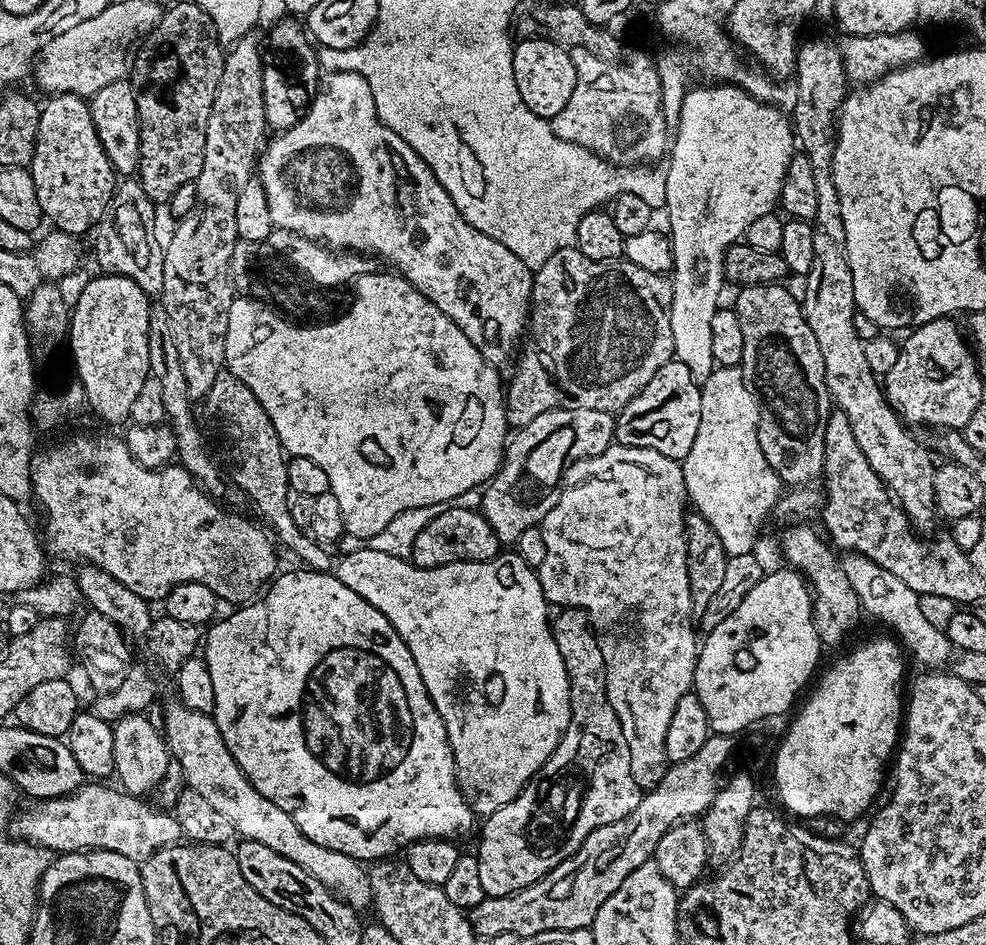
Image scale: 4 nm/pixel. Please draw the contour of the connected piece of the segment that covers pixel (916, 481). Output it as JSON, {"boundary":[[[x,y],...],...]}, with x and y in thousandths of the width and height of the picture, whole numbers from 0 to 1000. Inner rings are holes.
{"boundary":[[[834,40],[814,43],[808,52],[805,81],[809,86],[810,101],[801,127],[814,164],[822,167],[826,197],[830,204],[830,222],[823,236],[826,273],[815,296],[817,305],[812,326],[834,371],[839,413],[847,431],[862,444],[870,472],[908,528],[916,533],[924,556],[930,562],[940,563],[948,557],[951,546],[947,521],[949,491],[945,489],[942,478],[917,453],[919,451],[912,437],[900,424],[890,398],[878,381],[877,361],[870,358],[869,349],[866,348],[865,334],[870,328],[870,296],[858,265],[856,217],[850,207],[847,177],[850,122],[860,103],[855,54]]]}

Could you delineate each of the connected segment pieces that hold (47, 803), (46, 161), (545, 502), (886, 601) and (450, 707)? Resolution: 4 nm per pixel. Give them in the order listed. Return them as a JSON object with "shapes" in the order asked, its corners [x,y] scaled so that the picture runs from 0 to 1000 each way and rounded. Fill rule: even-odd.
{"shapes":[[[[86,828],[68,841],[29,850],[32,851],[29,855],[11,865],[11,884],[42,899],[53,901],[53,904],[104,899],[119,902],[139,912],[156,904],[161,897],[184,892],[185,881],[173,858],[161,859],[146,851],[150,849],[143,843],[133,842],[118,832],[109,834],[105,830],[109,829]]],[[[57,99],[53,106],[47,109],[41,116],[41,132],[39,133],[39,146],[34,167],[30,175],[30,181],[34,188],[34,201],[39,201],[39,214],[41,223],[46,230],[54,233],[56,240],[62,246],[69,246],[73,250],[84,251],[85,244],[96,242],[105,230],[105,223],[114,215],[114,205],[120,194],[119,183],[114,181],[114,172],[108,167],[108,159],[103,159],[103,152],[99,150],[97,139],[93,132],[93,115],[88,105]]],[[[567,432],[565,436],[555,436],[554,438],[546,438],[546,442],[542,442],[542,447],[538,447],[533,450],[532,453],[526,454],[522,458],[523,461],[519,467],[514,467],[513,473],[509,478],[509,486],[507,489],[507,496],[502,499],[499,507],[494,509],[490,513],[489,522],[491,521],[491,526],[488,527],[486,537],[489,539],[491,547],[493,548],[493,552],[497,552],[497,557],[501,561],[501,565],[507,570],[508,577],[515,578],[515,576],[519,576],[522,571],[527,571],[531,566],[534,565],[535,562],[543,560],[545,556],[551,551],[552,546],[561,538],[562,534],[566,531],[566,527],[568,526],[569,519],[569,508],[570,505],[579,491],[584,490],[586,487],[593,486],[597,483],[605,483],[606,480],[611,480],[616,476],[616,474],[622,469],[623,458],[625,456],[625,446],[623,443],[622,437],[620,436],[612,436],[611,434],[594,434],[590,437],[590,444],[593,444],[596,448],[596,453],[592,449],[587,449],[585,437],[579,436],[578,434],[570,434]]],[[[875,590],[869,592],[867,595],[869,596],[868,605],[866,603],[861,604],[860,611],[868,622],[875,647],[879,651],[881,648],[882,651],[889,652],[895,659],[902,660],[910,669],[908,672],[911,674],[912,680],[920,689],[922,686],[925,689],[926,696],[931,702],[938,703],[936,705],[938,708],[956,708],[957,702],[961,697],[961,702],[967,697],[968,687],[961,678],[961,671],[958,666],[943,662],[943,658],[939,658],[933,640],[934,631],[927,624],[923,624],[923,620],[919,620],[919,616],[915,616],[915,612],[907,612],[907,607],[903,607],[903,603],[895,603],[895,599]]],[[[365,578],[361,580],[358,584],[353,584],[350,586],[346,593],[340,598],[339,607],[345,613],[345,617],[350,618],[353,621],[353,625],[361,628],[364,634],[375,637],[377,643],[382,643],[385,650],[394,656],[395,660],[400,662],[402,672],[404,676],[410,681],[411,686],[416,688],[418,693],[418,702],[424,705],[424,713],[426,714],[426,723],[434,732],[434,738],[440,743],[442,748],[442,756],[445,762],[449,764],[452,768],[452,777],[454,778],[454,784],[458,790],[458,797],[460,798],[460,825],[461,829],[467,831],[467,839],[471,841],[471,846],[475,848],[475,851],[479,855],[480,860],[486,861],[488,859],[488,865],[494,866],[500,863],[501,860],[508,855],[513,853],[516,847],[520,847],[523,840],[531,835],[533,830],[540,826],[541,821],[543,821],[545,815],[551,811],[553,806],[558,802],[558,798],[562,798],[565,787],[567,787],[568,782],[572,780],[572,771],[575,770],[578,760],[580,759],[580,744],[578,743],[578,728],[574,724],[574,716],[572,713],[572,702],[570,696],[566,693],[564,689],[564,680],[558,676],[558,648],[556,652],[556,647],[558,647],[558,640],[555,635],[552,634],[552,625],[548,619],[547,608],[542,607],[535,601],[531,601],[531,597],[527,593],[514,593],[514,587],[508,586],[500,590],[500,593],[494,593],[493,595],[460,595],[459,597],[453,597],[452,599],[444,599],[443,601],[424,601],[421,597],[415,595],[414,593],[409,593],[403,588],[397,588],[396,586],[387,586],[387,582],[375,582],[372,578]]]]}

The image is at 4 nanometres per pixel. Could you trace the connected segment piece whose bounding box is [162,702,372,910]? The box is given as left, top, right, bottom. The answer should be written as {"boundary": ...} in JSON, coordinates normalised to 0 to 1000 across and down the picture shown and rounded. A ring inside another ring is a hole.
{"boundary":[[[186,743],[177,744],[166,753],[164,775],[168,780],[171,797],[176,801],[177,807],[183,811],[186,829],[192,834],[201,836],[201,840],[205,840],[205,844],[211,846],[223,860],[229,861],[229,866],[233,866],[233,870],[246,888],[266,891],[266,895],[274,895],[274,899],[286,904],[286,908],[294,908],[294,912],[306,916],[306,921],[310,921],[310,925],[323,929],[323,933],[327,933],[327,938],[335,941],[338,948],[357,961],[369,963],[369,960],[374,960],[377,957],[377,939],[373,932],[370,915],[359,906],[340,902],[331,895],[323,895],[323,891],[314,891],[314,887],[310,887],[310,883],[306,883],[302,878],[302,874],[296,869],[294,861],[290,861],[290,857],[278,853],[278,849],[274,849],[274,844],[270,844],[265,838],[258,836],[258,832],[249,823],[247,814],[241,811],[241,806],[233,798],[231,787],[223,776],[223,767],[219,765],[218,761],[210,753],[194,752]]]}

